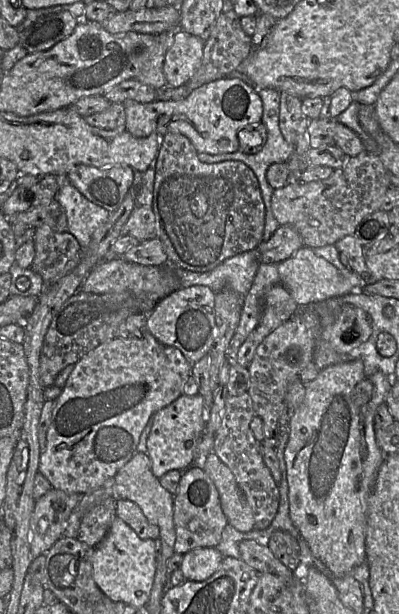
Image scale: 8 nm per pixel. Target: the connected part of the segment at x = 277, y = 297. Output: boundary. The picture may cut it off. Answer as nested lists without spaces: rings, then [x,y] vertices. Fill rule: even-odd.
[[[282,283],[271,286],[262,300],[262,313],[258,325],[240,345],[235,361],[248,368],[256,348],[263,339],[288,320],[299,308]]]

